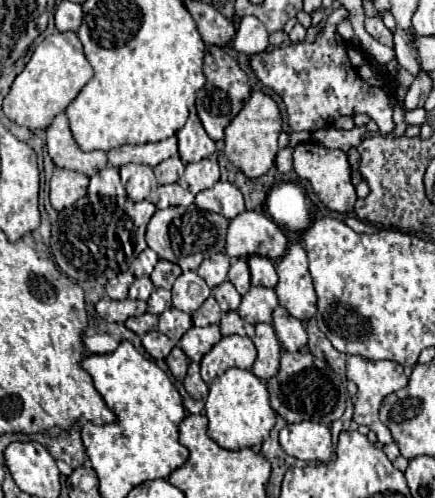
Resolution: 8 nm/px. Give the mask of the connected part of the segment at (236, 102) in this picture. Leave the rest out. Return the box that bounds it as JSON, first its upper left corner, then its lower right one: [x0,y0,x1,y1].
[197,46,251,140]

